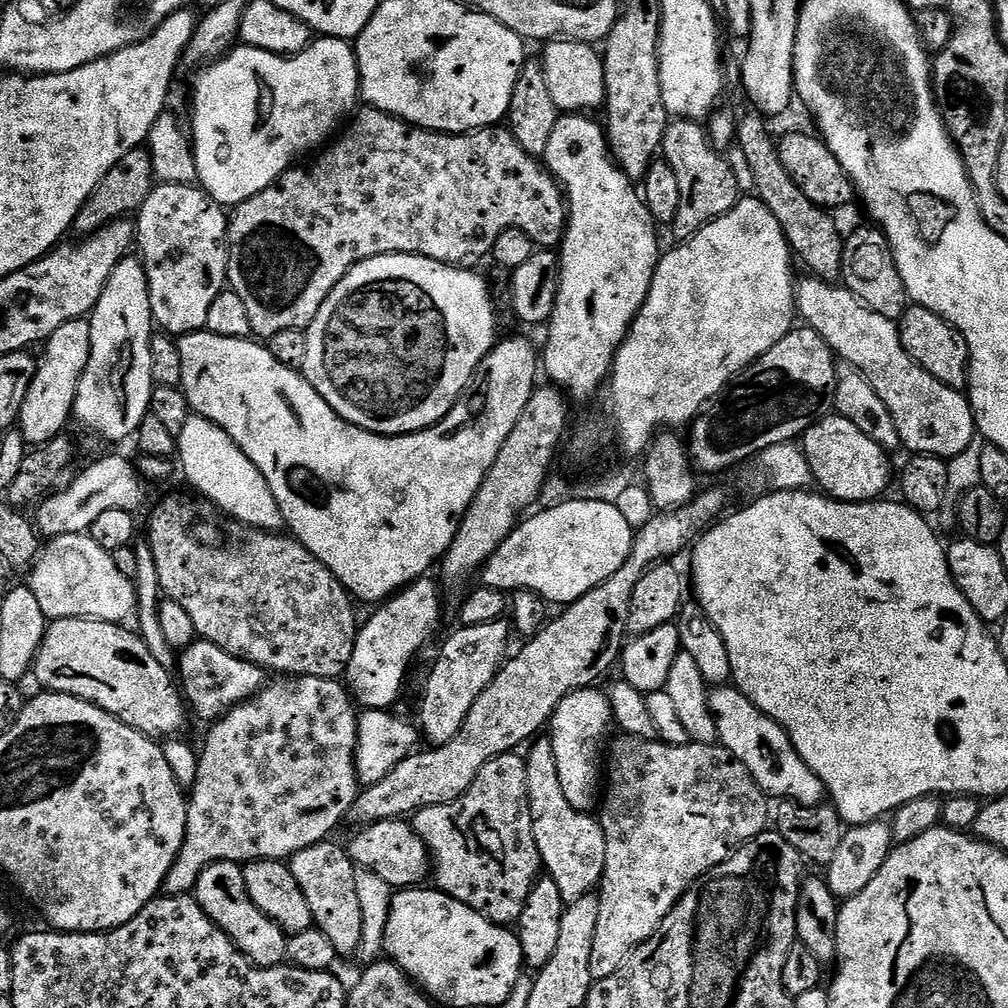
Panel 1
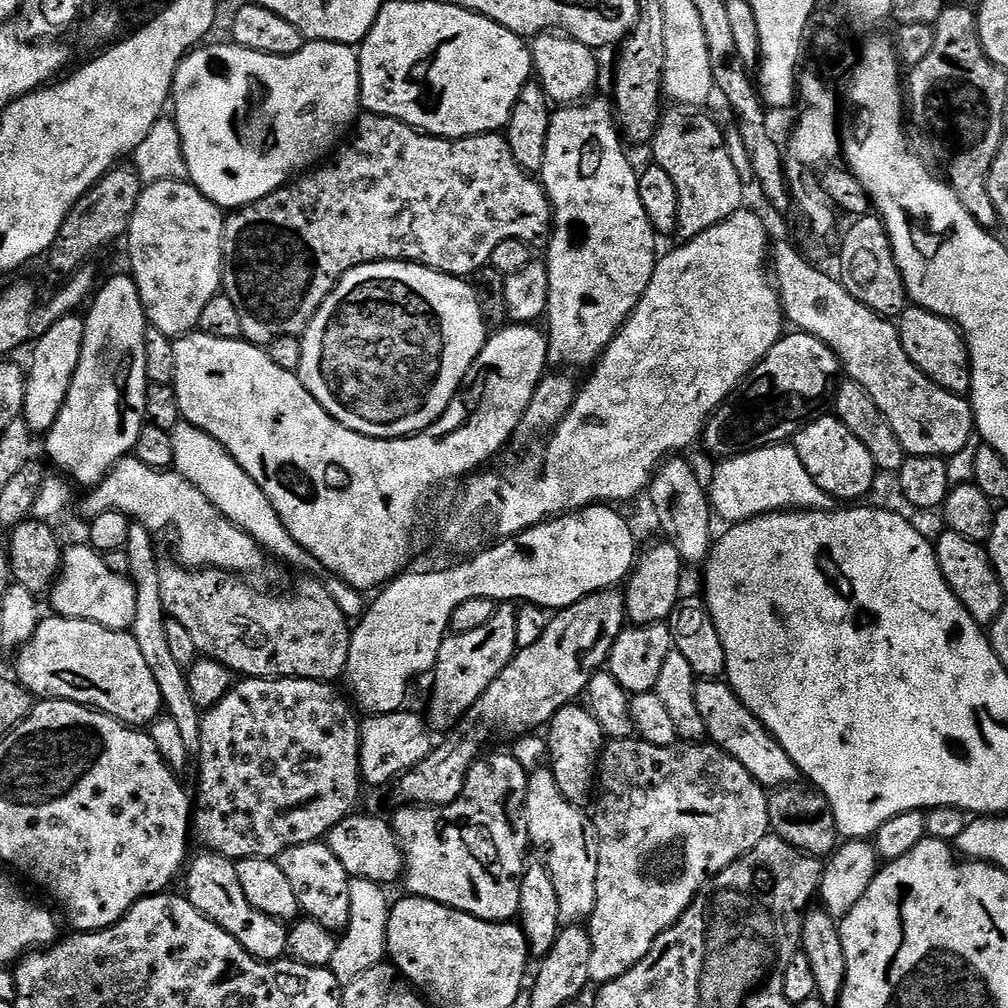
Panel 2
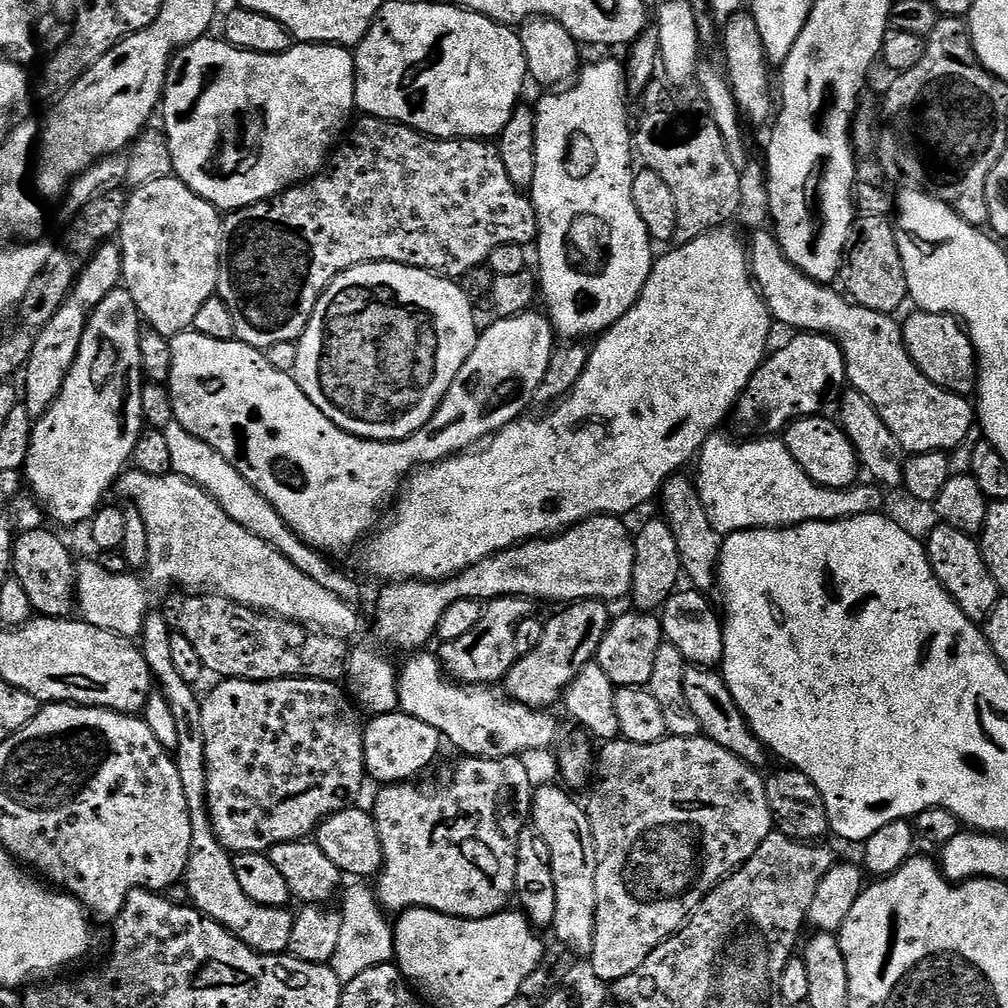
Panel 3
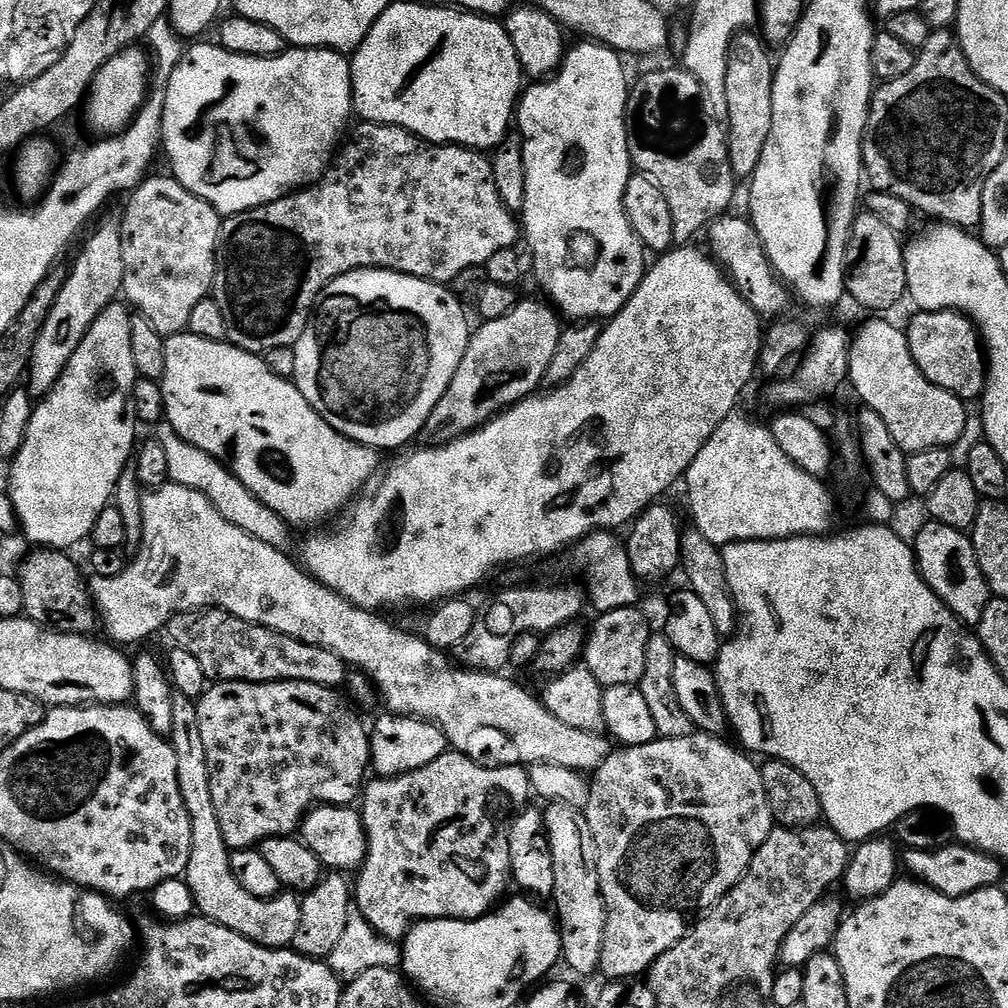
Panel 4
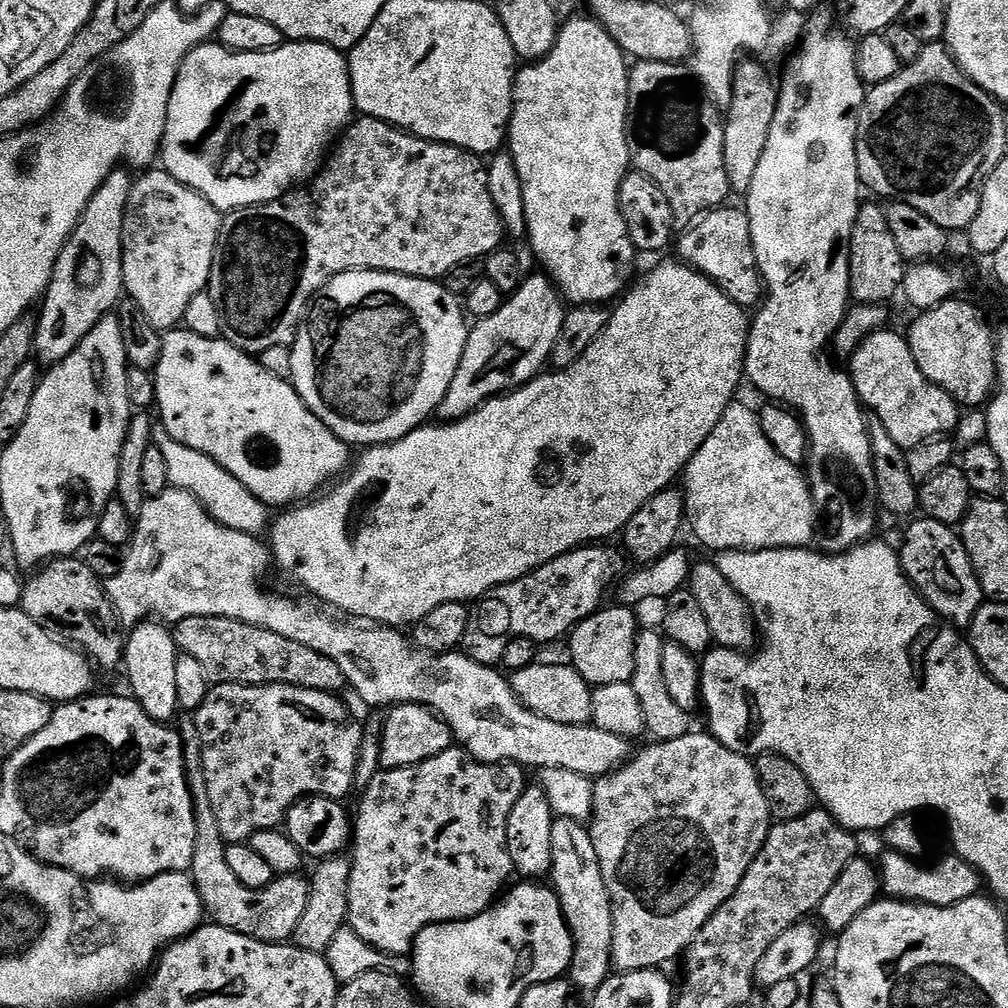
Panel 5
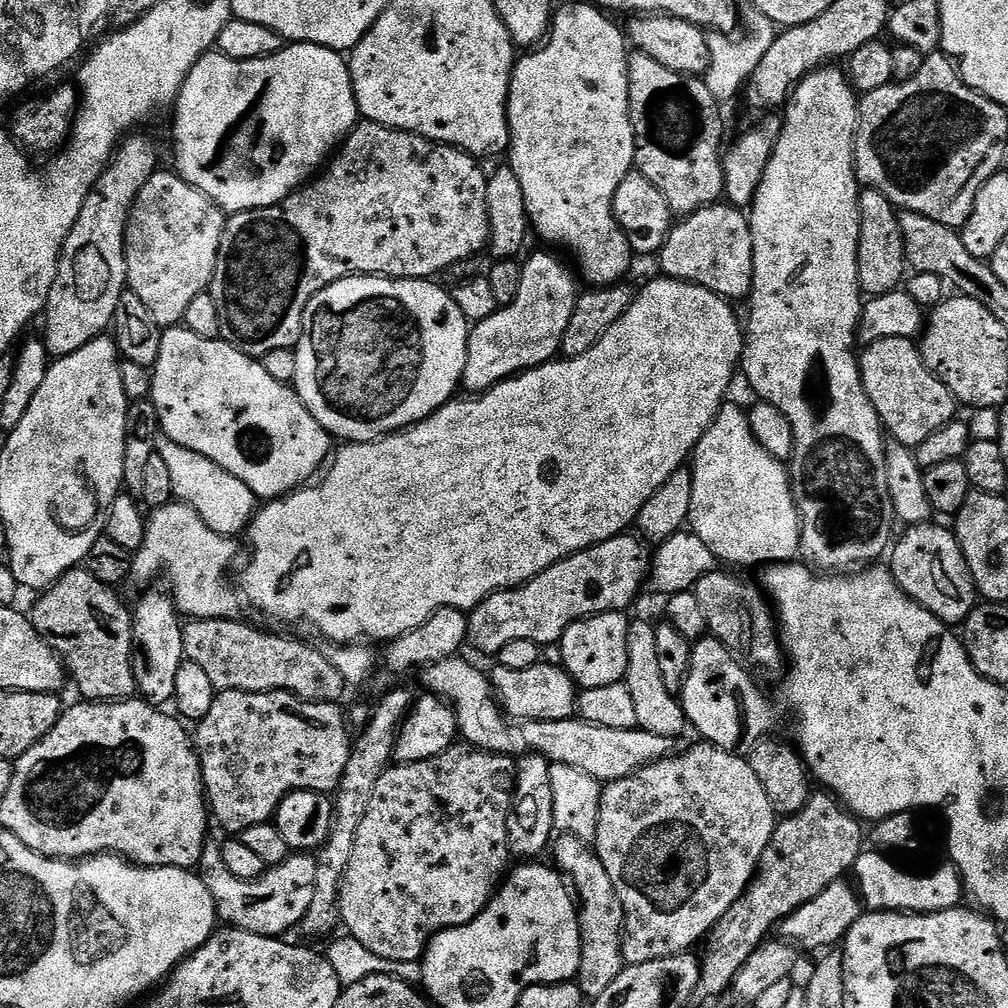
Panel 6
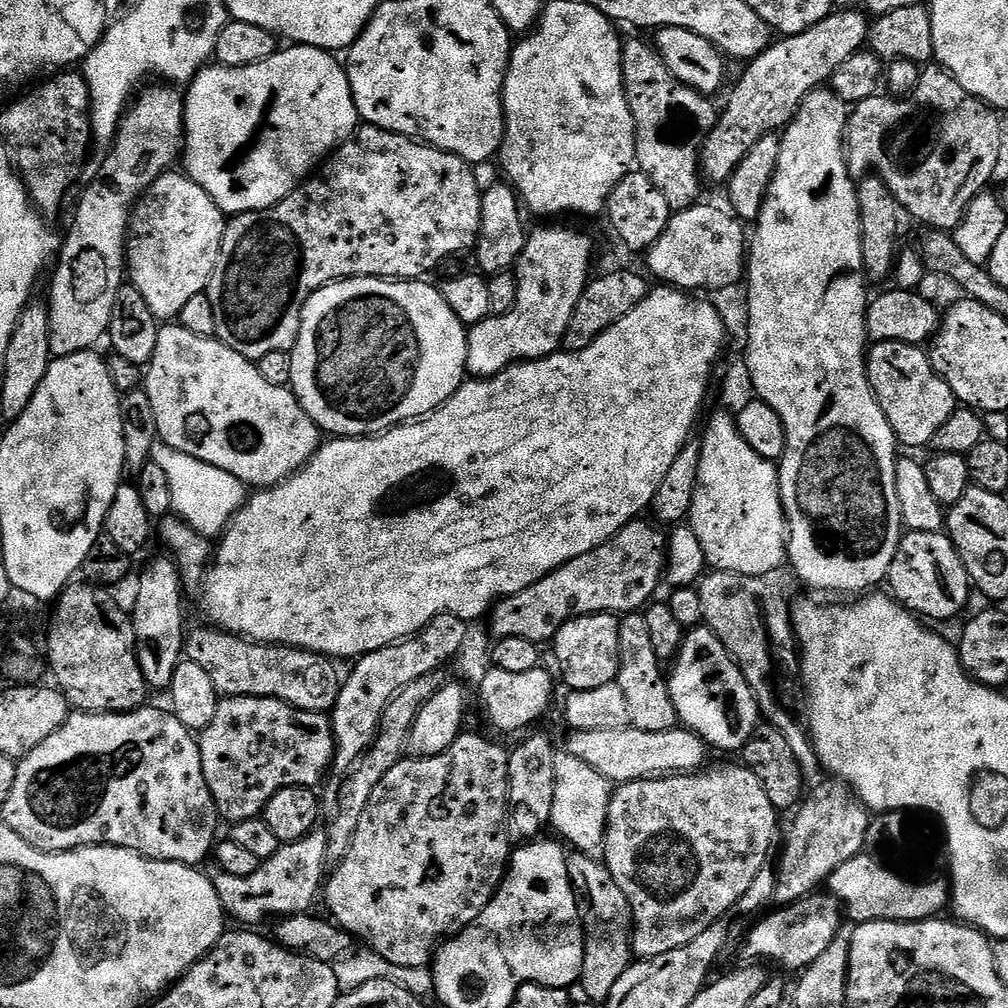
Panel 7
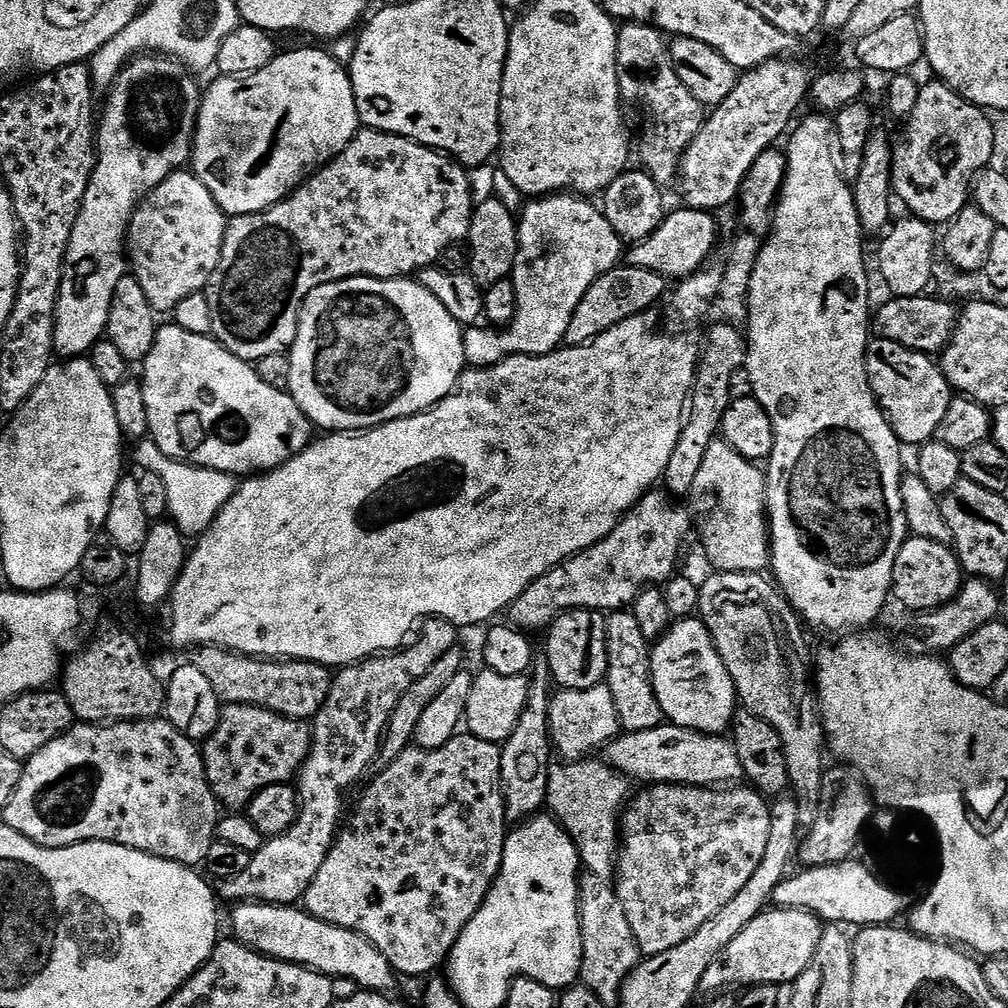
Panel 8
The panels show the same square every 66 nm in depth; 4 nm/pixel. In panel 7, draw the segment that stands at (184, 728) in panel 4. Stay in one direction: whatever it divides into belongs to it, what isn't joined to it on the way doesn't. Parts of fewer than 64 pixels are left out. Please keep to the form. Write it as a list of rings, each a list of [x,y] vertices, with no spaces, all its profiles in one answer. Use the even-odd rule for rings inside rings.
[[[313,830],[308,836],[303,836],[298,842],[293,844],[281,844],[279,850],[272,855],[269,860],[262,860],[258,870],[246,878],[231,876],[219,870],[211,873],[214,890],[218,890],[218,898],[222,902],[225,913],[236,920],[241,920],[244,926],[260,926],[263,920],[275,921],[277,918],[287,918],[299,916],[307,913],[312,903],[317,903],[322,892],[322,885],[326,880],[326,846],[328,845],[328,834],[324,830]]]

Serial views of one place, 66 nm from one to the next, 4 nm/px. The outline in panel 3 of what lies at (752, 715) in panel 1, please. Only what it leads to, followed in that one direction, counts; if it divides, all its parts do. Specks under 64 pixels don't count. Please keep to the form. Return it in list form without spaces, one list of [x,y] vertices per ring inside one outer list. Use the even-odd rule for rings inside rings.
[[[689,666],[684,679],[686,686],[686,702],[690,702],[690,710],[694,710],[694,718],[698,718],[700,730],[709,740],[718,742],[718,746],[726,746],[738,758],[753,766],[760,766],[766,757],[764,743],[750,730],[746,718],[738,710],[730,690],[726,686],[723,675],[710,668]]]

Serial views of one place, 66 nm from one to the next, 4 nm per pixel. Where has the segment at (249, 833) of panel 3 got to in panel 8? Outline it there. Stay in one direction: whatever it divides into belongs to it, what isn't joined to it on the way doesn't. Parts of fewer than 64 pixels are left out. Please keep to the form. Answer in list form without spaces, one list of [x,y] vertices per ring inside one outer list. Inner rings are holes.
[[[229,704],[221,707],[220,721],[214,734],[210,734],[202,744],[208,785],[217,801],[228,810],[247,809],[249,802],[255,798],[260,790],[266,790],[266,786],[295,781],[300,768],[311,753],[312,729],[305,721],[291,720],[265,708],[249,704]]]

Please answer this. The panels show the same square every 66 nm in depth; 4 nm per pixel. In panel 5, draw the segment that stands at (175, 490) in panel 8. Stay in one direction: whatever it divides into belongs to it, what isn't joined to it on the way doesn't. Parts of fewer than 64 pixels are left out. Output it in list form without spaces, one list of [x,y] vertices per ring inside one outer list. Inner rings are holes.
[[[162,426],[152,429],[152,442],[155,448],[162,450],[162,455],[166,457],[166,466],[170,470],[169,485],[174,488],[181,488],[184,492],[189,492],[194,498],[198,498],[202,507],[207,510],[212,517],[222,526],[230,530],[238,530],[242,534],[250,534],[259,537],[267,533],[270,528],[269,505],[260,501],[234,474],[230,474],[214,458],[202,454],[198,450],[190,450],[190,446],[182,446]]]

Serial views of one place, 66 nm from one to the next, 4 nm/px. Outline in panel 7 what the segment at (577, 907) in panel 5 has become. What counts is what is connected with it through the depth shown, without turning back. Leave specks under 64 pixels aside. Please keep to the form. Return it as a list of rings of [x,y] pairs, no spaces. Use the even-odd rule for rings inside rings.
[[[569,855],[568,877],[583,896],[584,961],[578,988],[581,988],[596,1003],[596,1006],[603,1006],[610,998],[610,990],[614,990],[614,982],[622,978],[622,974],[634,960],[628,903],[622,890],[618,890],[618,882],[612,880],[610,870],[603,862],[591,855]]]

